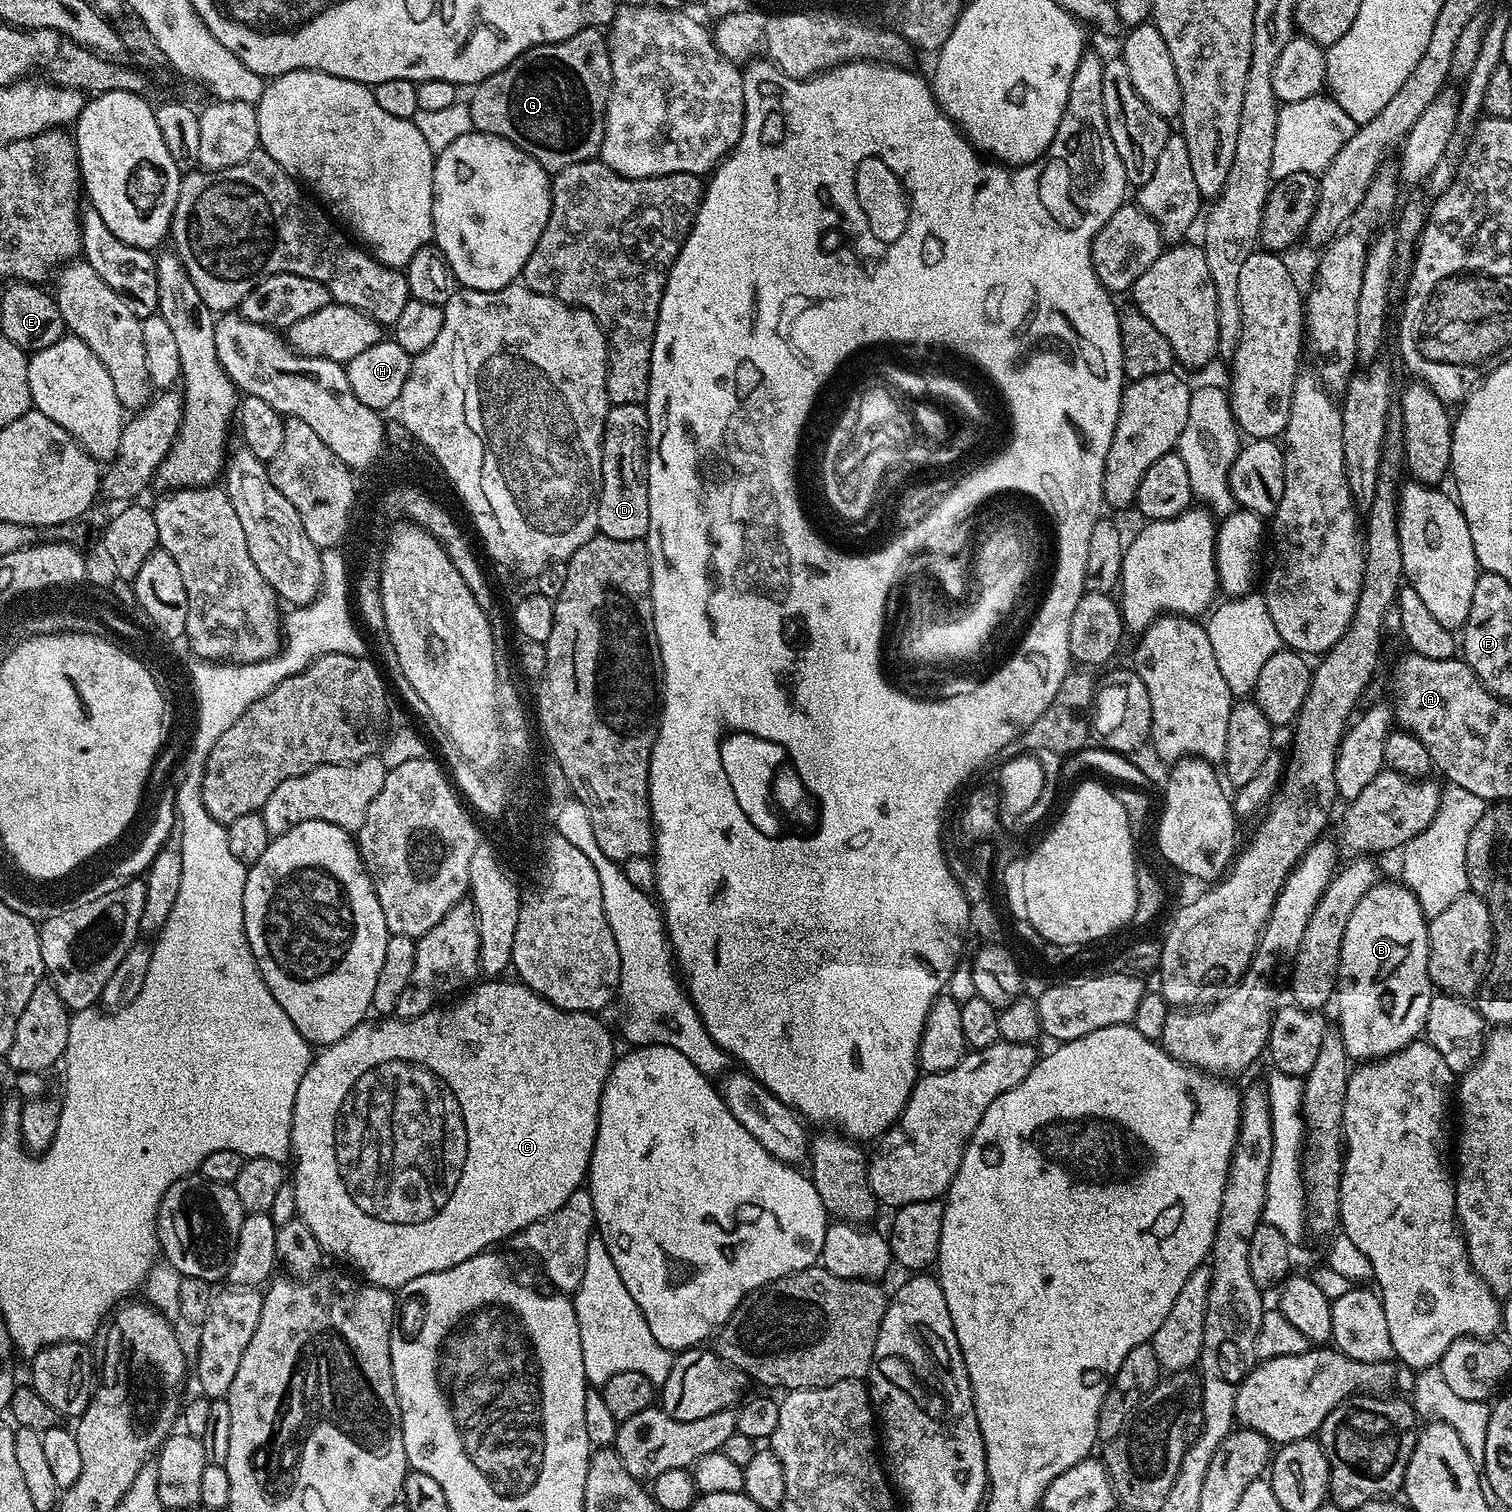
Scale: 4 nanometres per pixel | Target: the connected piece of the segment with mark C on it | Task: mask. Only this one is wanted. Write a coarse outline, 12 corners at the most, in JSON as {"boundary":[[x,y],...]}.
{"boundary":[[492,978],[313,1055],[290,1183],[402,1290],[585,1183],[599,1015]]}

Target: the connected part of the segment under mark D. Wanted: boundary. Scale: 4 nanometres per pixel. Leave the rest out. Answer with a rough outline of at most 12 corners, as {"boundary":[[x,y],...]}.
{"boundary":[[612,404],[598,532],[649,530],[648,410]]}

